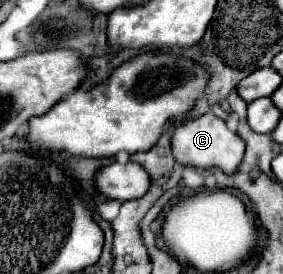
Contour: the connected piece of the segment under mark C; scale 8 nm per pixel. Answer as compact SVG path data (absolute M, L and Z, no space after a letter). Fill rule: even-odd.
M205 113L197 119L187 119L173 129L171 153L175 161L179 161L181 165L191 165L191 167L201 167L201 169L221 167L225 173L233 173L243 159L245 143L237 133L225 127L223 119L215 117L213 113Z

